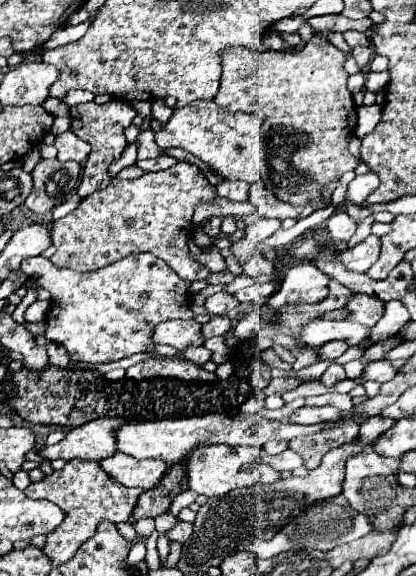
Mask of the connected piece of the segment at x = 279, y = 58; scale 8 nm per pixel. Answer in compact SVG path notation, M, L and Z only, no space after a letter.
M313 36L305 44L305 48L297 54L281 54L273 50L256 52L241 46L227 48L221 54L223 76L221 76L221 86L215 96L215 102L229 112L265 112L261 138L265 144L269 166L263 166L259 176L265 182L265 186L269 186L269 190L281 202L289 202L297 206L317 202L317 198L321 198L319 194L325 184L339 180L345 172L355 170L359 164L359 158L355 158L347 150L347 140L357 126L357 106L353 102L351 92L347 90L349 76L343 68L345 54L343 56L337 56L337 54L343 54L343 52L331 46L321 36Z

